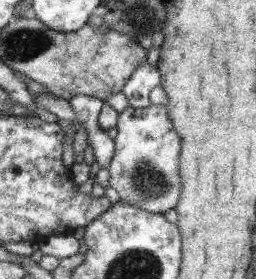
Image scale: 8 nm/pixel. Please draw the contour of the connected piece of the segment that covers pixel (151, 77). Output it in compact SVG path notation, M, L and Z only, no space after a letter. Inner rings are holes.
M143 62L132 72L131 78L124 83L122 88L128 105L132 108L146 108L150 104L148 92L160 84L161 78L162 74L156 66Z

